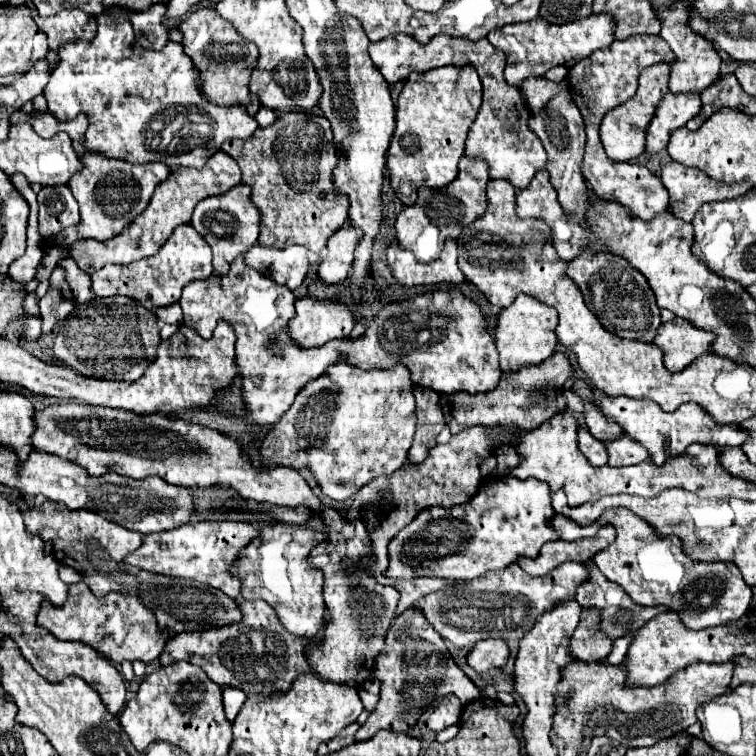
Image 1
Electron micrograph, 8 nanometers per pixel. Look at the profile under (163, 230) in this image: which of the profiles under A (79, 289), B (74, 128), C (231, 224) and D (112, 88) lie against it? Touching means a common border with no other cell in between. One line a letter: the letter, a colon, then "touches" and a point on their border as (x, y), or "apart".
A: touches (77, 265)
B: touches (128, 224)
C: touches (208, 196)
D: touches (196, 167)

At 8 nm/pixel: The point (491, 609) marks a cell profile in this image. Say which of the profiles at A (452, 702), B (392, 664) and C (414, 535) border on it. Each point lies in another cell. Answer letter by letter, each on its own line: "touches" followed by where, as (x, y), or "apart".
A: apart
B: touches (430, 623)
C: touches (492, 572)

